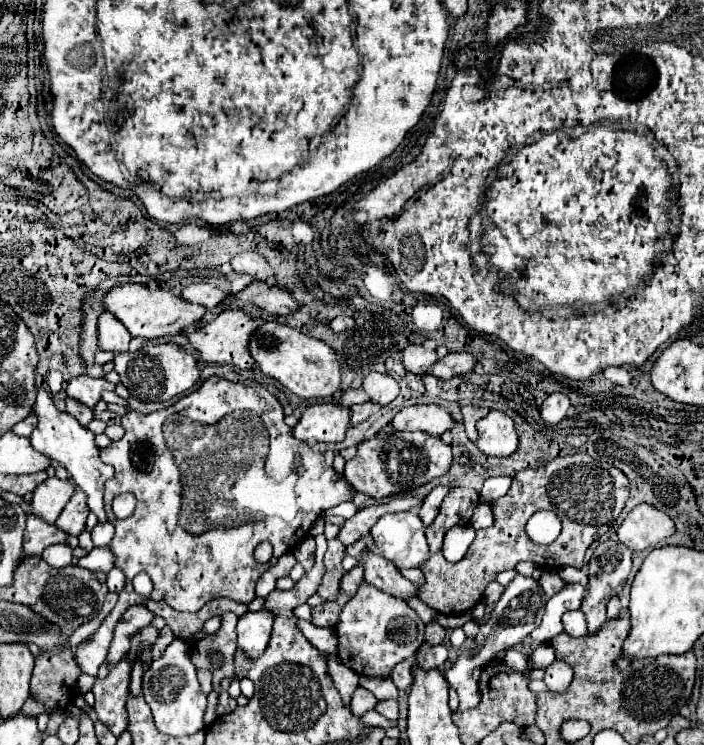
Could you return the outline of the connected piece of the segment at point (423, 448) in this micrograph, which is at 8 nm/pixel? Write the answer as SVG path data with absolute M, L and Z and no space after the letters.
M386 426L374 438L358 446L358 454L346 462L344 476L352 486L356 486L358 492L382 500L400 490L416 488L420 484L430 482L436 476L446 474L450 462L450 446L444 444L440 438L428 436L424 432L396 432L390 426Z

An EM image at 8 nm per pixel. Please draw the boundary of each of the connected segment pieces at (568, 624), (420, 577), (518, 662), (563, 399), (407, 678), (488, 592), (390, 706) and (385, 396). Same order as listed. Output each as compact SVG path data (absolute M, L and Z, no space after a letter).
M574 610L574 612L568 612L564 614L562 618L564 622L564 632L568 632L570 636L578 638L578 636L586 636L588 634L588 626L586 626L586 618L580 610Z
M418 568L416 570L400 570L400 572L402 572L402 576L416 586L416 592L422 590L422 586L424 586L424 574Z
M510 648L506 651L504 662L509 668L526 668L527 658L518 650Z
M560 392L550 394L550 396L544 400L542 408L540 408L540 416L542 416L544 424L556 426L556 424L566 416L568 406L570 406L570 400L568 400L566 394L560 394Z
M404 660L404 662L400 662L400 664L392 670L390 678L392 678L392 682L396 684L398 690L406 690L406 688L410 688L410 684L412 684L410 668L412 668L412 660Z
M496 580L490 582L490 584L486 586L486 590L484 590L484 602L486 602L486 604L496 604L496 602L500 600L502 592L504 592L504 586L502 586L502 584L498 584Z
M378 700L376 710L386 716L388 720L398 720L398 704L396 700Z
M372 372L364 378L364 384L362 384L364 392L370 396L370 402L374 404L390 404L396 396L398 396L398 382L388 376L388 374L378 374L378 372Z

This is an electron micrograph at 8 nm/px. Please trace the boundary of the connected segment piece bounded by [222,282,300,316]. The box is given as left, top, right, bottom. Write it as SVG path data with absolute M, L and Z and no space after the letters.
M252 282L240 294L236 294L236 298L228 296L226 300L222 300L222 304L232 304L236 300L252 302L258 310L276 314L276 316L288 314L300 306L286 290L282 290L278 286L268 286L266 282Z

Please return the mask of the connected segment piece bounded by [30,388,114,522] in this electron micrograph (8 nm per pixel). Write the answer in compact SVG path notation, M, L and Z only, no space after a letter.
M38 388L34 406L32 406L32 414L38 418L38 424L34 428L34 432L30 434L30 444L34 450L46 454L48 458L52 458L52 462L62 464L70 478L76 482L76 486L86 492L88 496L88 508L98 516L98 522L106 522L106 512L104 512L104 502L102 502L102 492L104 492L104 482L108 478L112 478L114 468L108 464L102 464L100 456L98 456L98 448L94 444L94 432L90 432L88 428L80 426L76 422L76 418L72 418L66 412L58 412L50 394L44 388Z

